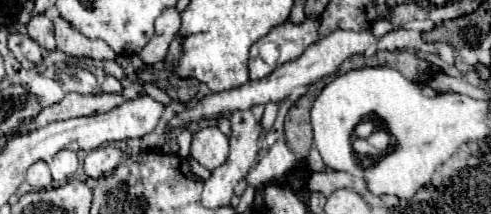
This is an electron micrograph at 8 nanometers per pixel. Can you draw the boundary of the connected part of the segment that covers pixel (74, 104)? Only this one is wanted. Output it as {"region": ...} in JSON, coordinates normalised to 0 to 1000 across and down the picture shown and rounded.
{"region":[[[285,388],[253,397],[244,435],[208,435],[208,444],[159,444],[159,435],[138,435],[122,481],[110,481],[81,519],[81,537],[61,565],[45,621],[69,612],[77,593],[90,593],[94,575],[122,565],[122,556],[147,556],[147,547],[171,547],[171,537],[200,537],[216,528],[232,500],[244,500],[257,481],[257,463],[273,463],[273,444],[297,444],[293,407]]]}

